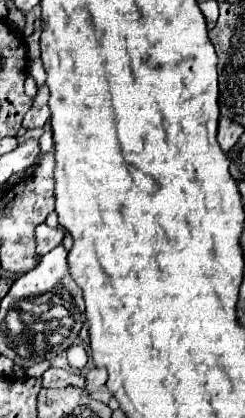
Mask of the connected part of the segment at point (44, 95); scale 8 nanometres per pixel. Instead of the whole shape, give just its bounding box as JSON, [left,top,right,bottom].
[24,84,50,128]

